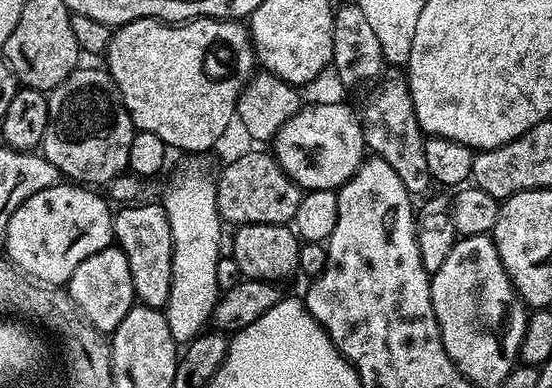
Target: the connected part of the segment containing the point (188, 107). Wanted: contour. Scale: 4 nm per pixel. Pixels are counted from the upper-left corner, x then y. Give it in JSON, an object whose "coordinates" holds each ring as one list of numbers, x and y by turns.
{"coordinates":[[153,18,145,20,130,20,126,24,119,24,113,29,110,37,110,43,104,51,106,58,106,68,109,79,113,80,118,87,118,99,126,107,126,113,134,123,135,129,140,132,151,132,156,134,171,149,179,148,182,154,209,153,210,147,221,138,226,132,226,127,236,120,238,111,238,95,242,92,242,85,250,79,256,68,256,57,253,45,250,42,249,31,245,27,241,28,238,20,216,20,213,18,199,18,197,20,188,20,185,22,163,22]]}

